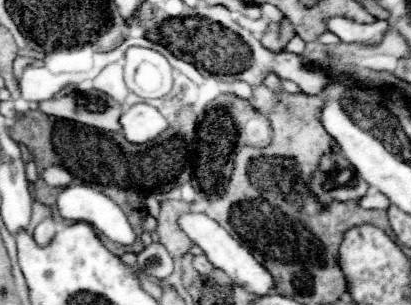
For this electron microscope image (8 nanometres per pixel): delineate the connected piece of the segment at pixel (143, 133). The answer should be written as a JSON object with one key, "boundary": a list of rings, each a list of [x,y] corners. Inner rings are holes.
{"boundary":[[[135,104],[121,116],[121,126],[129,142],[143,144],[157,138],[169,126],[169,122],[167,118],[163,122],[163,114],[157,108],[149,104]]]}

